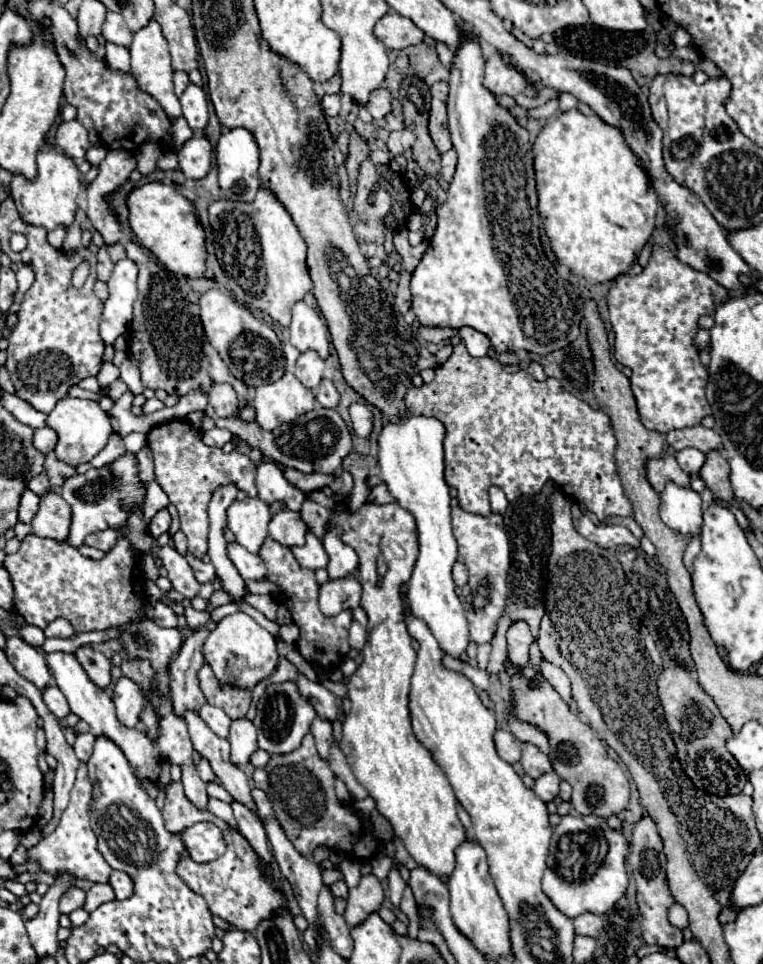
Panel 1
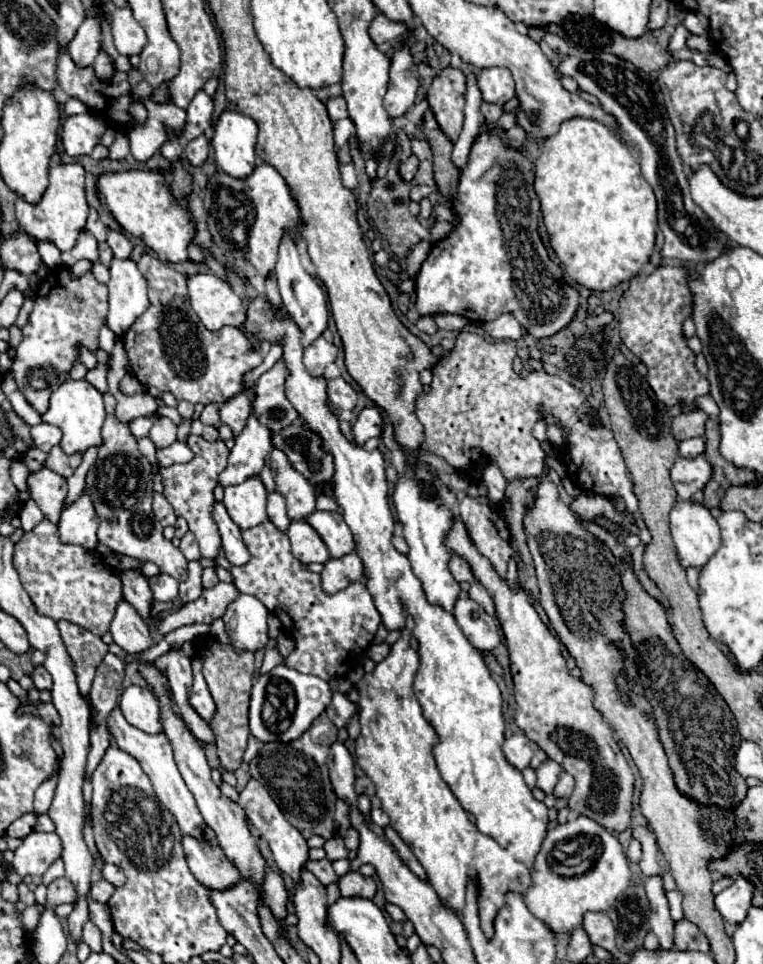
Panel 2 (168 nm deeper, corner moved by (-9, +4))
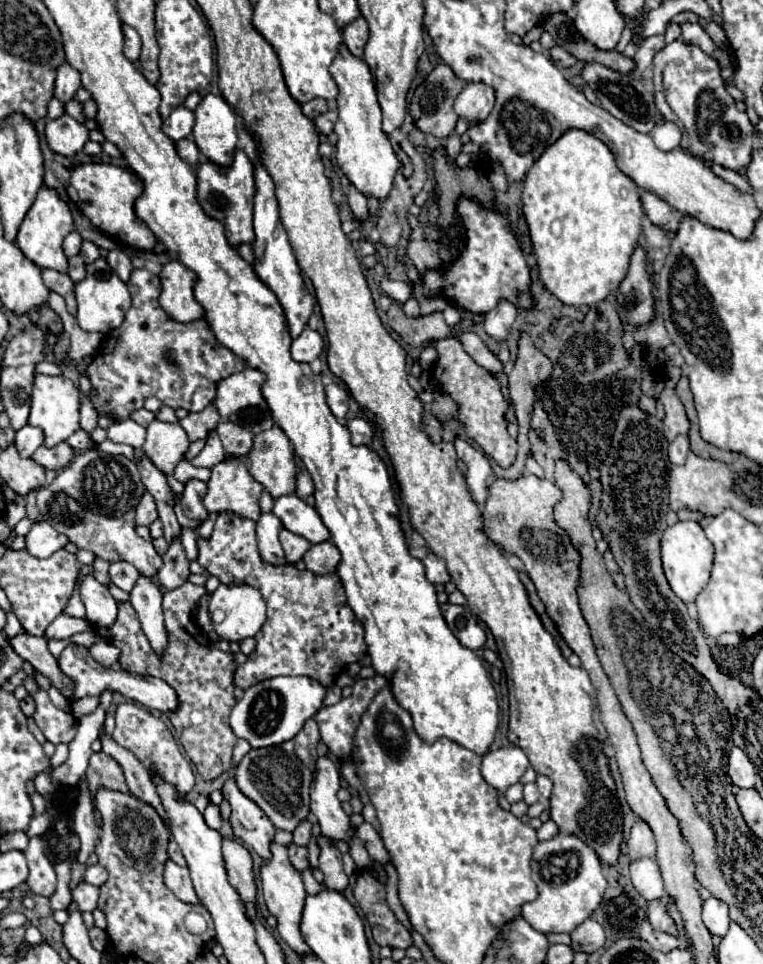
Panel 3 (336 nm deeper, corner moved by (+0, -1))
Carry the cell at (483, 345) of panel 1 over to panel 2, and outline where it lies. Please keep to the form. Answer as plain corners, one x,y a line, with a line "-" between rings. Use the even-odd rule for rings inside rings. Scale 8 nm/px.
504,313
498,319
484,323
482,329
492,339
500,339
500,341
518,341
520,337
524,337
524,327
516,321
512,313

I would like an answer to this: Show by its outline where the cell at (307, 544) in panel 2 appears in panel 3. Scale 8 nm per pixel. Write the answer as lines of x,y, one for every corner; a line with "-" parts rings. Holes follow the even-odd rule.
281,530
279,534
279,540
281,540
281,546
283,546
283,552
285,552
285,558
289,564
295,564
303,558
303,554
309,550
309,542
305,538
301,538
299,534
293,534
289,530

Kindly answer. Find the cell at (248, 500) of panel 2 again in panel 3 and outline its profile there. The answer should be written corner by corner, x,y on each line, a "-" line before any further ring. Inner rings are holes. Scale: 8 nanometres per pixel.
225,460
211,468
211,480
203,498
209,514
233,512
241,518
259,520
259,496
263,486
255,482
241,460

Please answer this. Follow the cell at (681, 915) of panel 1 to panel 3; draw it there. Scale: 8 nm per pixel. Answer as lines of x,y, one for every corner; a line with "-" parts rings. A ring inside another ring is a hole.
637,820
637,824
631,828
627,846
629,846
629,858
633,860
655,856
655,838
651,828
643,820

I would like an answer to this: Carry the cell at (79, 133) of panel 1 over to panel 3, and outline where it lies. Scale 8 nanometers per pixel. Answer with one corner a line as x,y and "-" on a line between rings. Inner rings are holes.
63,114
61,118
47,122
45,138
53,152
61,156
75,156
89,140
89,130
69,114

